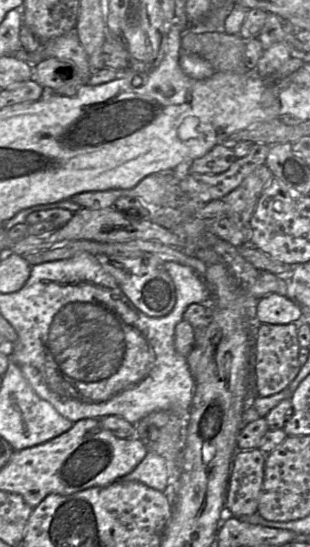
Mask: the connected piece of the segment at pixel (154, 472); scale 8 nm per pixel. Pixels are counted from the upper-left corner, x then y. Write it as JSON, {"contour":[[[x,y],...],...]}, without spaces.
{"contour":[[[147,452],[141,462],[121,479],[141,482],[150,488],[165,492],[168,484],[165,460],[154,452]]]}

